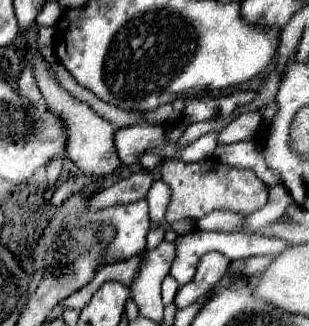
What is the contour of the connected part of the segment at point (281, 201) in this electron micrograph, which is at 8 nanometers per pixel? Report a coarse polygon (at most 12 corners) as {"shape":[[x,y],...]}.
{"shape":[[283,186],[269,188],[269,202],[245,216],[243,228],[257,232],[283,216],[293,202]]}

